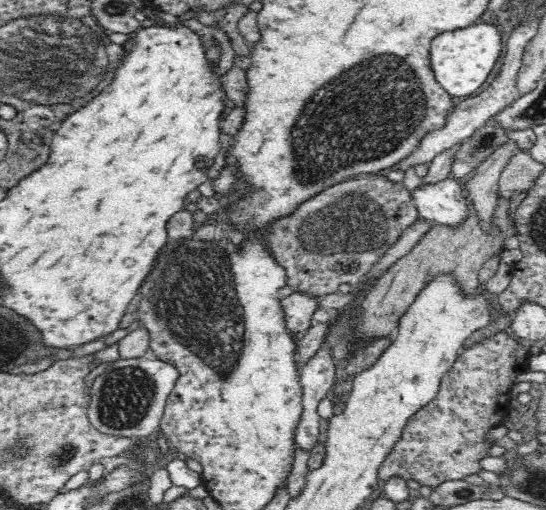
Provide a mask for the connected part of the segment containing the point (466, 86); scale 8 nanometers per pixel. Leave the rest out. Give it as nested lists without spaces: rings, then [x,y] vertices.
[[[477,22],[463,30],[449,31],[433,39],[430,45],[431,70],[437,83],[449,96],[466,99],[487,81],[503,51],[500,32],[496,23]]]

